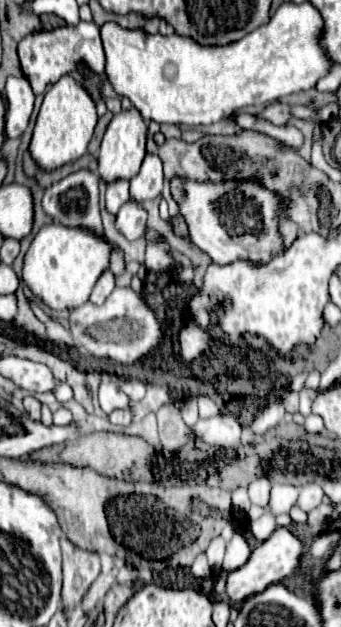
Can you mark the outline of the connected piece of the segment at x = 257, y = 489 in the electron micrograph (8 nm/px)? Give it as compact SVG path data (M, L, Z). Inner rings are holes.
M258 478L258 480L254 480L254 482L248 486L252 504L256 504L256 506L266 506L268 500L270 500L270 488L272 488L272 484L270 484L268 478Z

